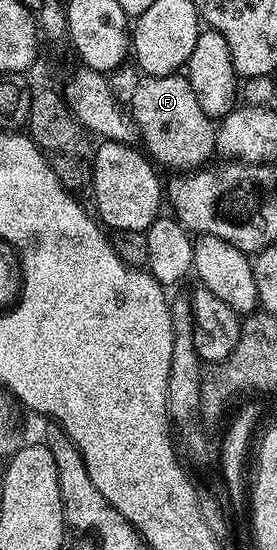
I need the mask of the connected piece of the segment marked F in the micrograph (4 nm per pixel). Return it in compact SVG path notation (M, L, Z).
M184 74L141 77L131 102L131 114L137 122L140 142L145 142L144 150L162 168L174 167L172 170L177 173L201 169L217 151L218 128L199 105L195 90Z

